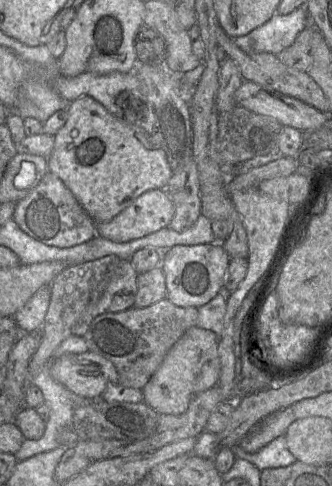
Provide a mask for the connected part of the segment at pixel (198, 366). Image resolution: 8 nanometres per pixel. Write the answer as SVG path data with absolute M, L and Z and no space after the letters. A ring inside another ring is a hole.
M197 326L189 328L167 352L158 369L142 388L142 402L159 415L184 413L197 394L218 384L220 376L218 343L218 338L212 331Z

